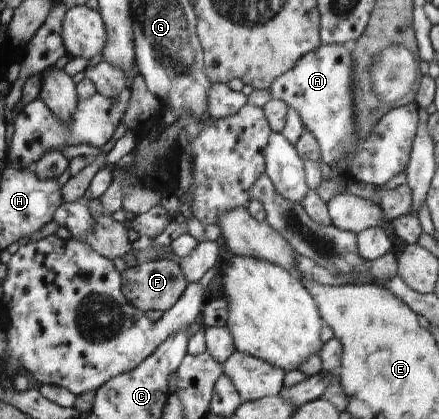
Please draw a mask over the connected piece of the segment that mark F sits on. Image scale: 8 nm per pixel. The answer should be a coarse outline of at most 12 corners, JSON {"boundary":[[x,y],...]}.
{"boundary":[[169,259],[122,272],[125,294],[143,311],[167,312],[187,291]]}

